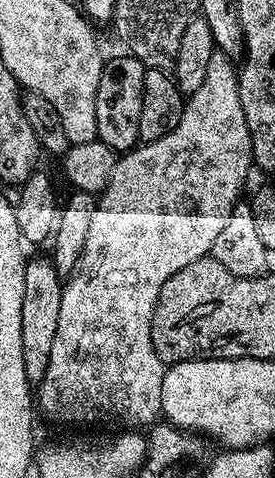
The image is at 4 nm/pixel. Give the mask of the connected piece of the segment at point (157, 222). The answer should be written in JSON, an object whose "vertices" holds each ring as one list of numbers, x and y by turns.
{"vertices":[[216,51,211,55,207,66,207,72,199,91,188,94,185,102,185,110,179,119,175,131,167,131,163,139,155,139,138,144,128,150,124,155,118,156,110,171,109,182,99,193,97,210,91,218,91,228,87,234,87,244,83,247,83,255,79,255,79,263,75,267,72,277,62,284,63,300,59,303,59,323,55,330,55,343,51,343,51,360,47,363,47,375,35,389,35,401,45,412,49,421,58,421,61,425,81,425,86,421,93,425,96,421,102,421,105,425,117,425,113,427,149,427,158,420,161,413,161,396,163,395,163,375,167,368,166,362,159,359,159,355,153,346,151,339,151,319,155,311,155,303,159,299,159,291,163,291,163,283,175,275,175,271,183,271,187,263,195,263,199,259,210,256,213,244,223,231,231,211,238,201,242,200,241,188,249,177,249,168,254,168,253,148,251,147,251,131,247,127,247,119,243,115,243,103,239,103,239,83,237,82,238,66,234,58,226,53]]}

